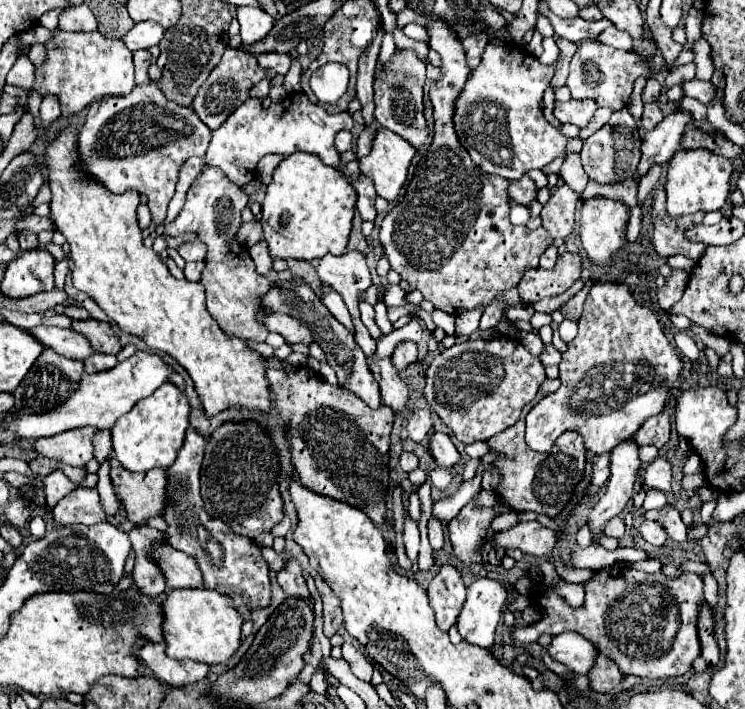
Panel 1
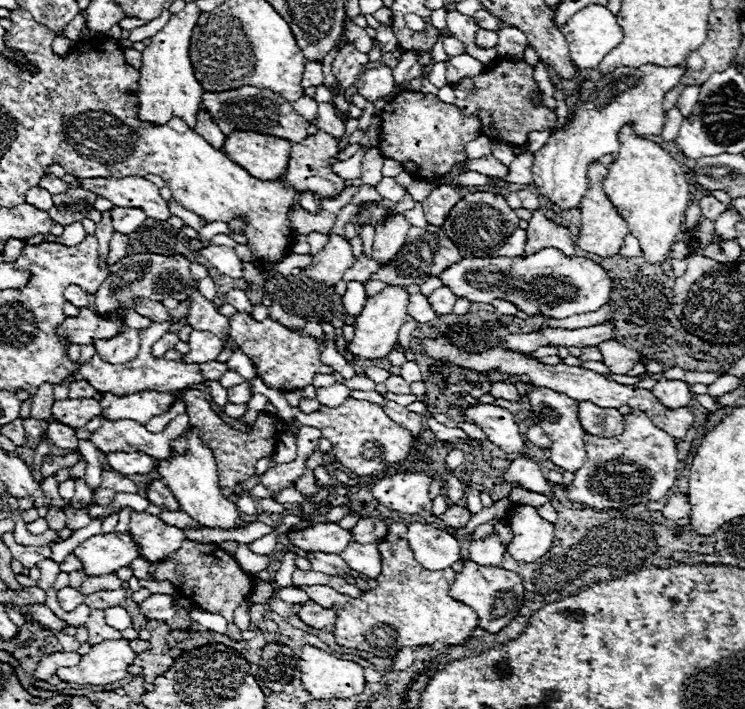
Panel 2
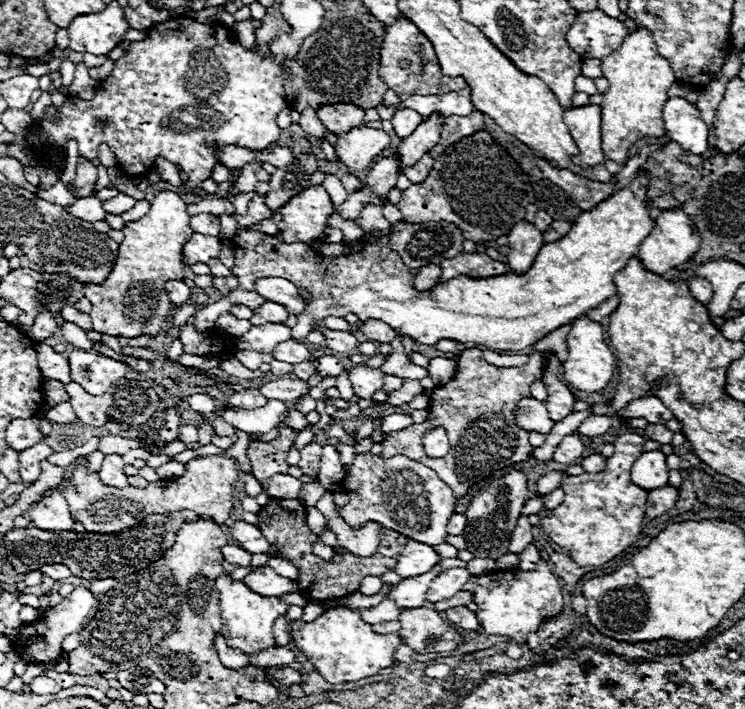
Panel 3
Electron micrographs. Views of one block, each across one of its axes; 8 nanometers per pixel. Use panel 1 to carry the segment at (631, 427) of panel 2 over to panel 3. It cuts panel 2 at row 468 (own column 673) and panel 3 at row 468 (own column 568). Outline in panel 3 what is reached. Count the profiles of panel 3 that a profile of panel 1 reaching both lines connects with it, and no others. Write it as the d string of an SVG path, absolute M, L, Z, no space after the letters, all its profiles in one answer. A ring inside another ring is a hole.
M626 432L616 436L614 454L608 458L606 468L598 474L580 474L564 478L564 502L554 508L550 518L542 518L540 526L546 530L552 542L566 548L568 556L578 566L600 566L628 548L642 532L642 522L646 516L648 490L632 484L630 468L642 454L644 438Z

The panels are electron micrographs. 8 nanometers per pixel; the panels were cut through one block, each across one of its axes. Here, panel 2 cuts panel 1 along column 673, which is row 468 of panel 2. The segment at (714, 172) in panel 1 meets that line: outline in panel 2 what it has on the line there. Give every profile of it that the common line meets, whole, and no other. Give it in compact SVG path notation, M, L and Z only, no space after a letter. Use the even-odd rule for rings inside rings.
M192 430L188 434L188 446L190 446L190 452L186 456L178 456L172 452L170 460L158 462L158 472L164 476L166 486L170 488L170 492L174 492L174 498L180 502L180 510L184 510L190 518L194 518L198 524L206 528L224 528L224 530L240 528L242 514L238 512L234 502L226 500L220 494L212 452L210 448L200 444L198 430Z

